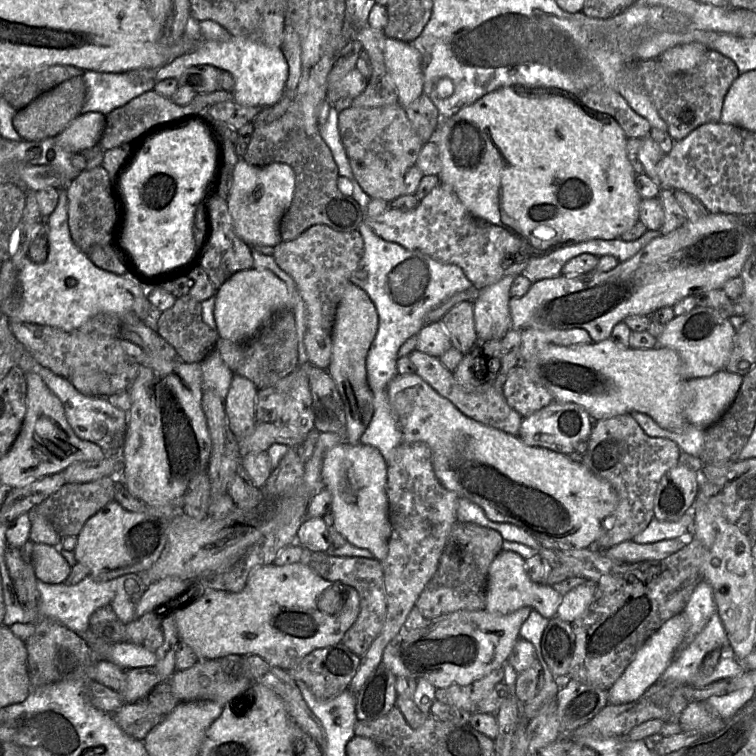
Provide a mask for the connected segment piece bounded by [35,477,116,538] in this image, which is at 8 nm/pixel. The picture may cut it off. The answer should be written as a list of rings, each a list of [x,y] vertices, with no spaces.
[[[101,477],[99,479],[86,483],[68,483],[63,485],[59,490],[49,495],[35,510],[45,517],[53,526],[55,531],[62,537],[77,537],[85,523],[95,515],[100,509],[114,498],[115,477]]]

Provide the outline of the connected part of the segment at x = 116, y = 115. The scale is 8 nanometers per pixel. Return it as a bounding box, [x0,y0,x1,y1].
[80,89,233,161]

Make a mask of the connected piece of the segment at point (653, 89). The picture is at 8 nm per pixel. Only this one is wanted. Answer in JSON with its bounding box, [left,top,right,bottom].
[628,50,740,141]

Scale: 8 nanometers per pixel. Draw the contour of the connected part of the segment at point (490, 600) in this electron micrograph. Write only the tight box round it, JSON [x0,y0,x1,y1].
[485,551,562,617]

